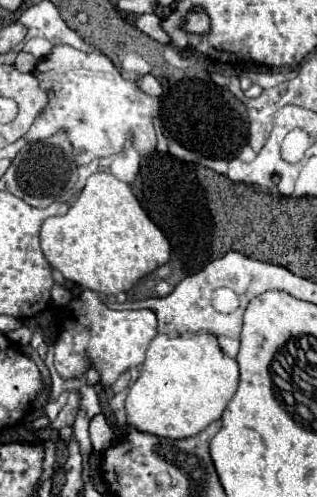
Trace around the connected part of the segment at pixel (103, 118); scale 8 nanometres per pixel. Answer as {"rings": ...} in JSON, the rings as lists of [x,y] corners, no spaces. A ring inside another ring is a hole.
{"rings":[[[55,46],[53,52],[37,64],[35,76],[49,94],[49,106],[35,120],[25,140],[45,140],[59,130],[67,130],[77,166],[121,152],[129,134],[139,154],[145,156],[153,152],[157,144],[153,116],[159,112],[159,100],[143,94],[137,82],[123,80],[113,62],[99,50],[85,54],[71,46]]]}

